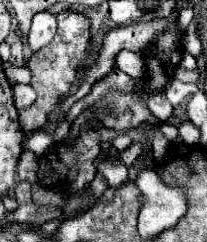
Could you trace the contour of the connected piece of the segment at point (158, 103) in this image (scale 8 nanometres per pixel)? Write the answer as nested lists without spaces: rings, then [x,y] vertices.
[[[159,92],[159,96],[151,96],[151,100],[147,100],[147,106],[161,122],[165,122],[173,112],[173,106],[167,102],[163,92]]]

